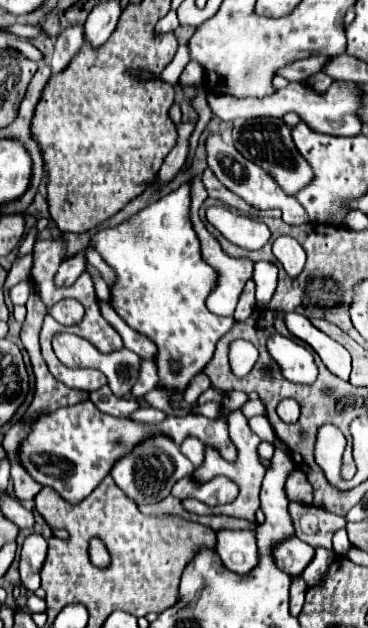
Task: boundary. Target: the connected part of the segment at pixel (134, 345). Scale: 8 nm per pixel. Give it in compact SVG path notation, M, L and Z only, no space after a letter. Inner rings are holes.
M98 300L98 306L100 306L100 314L104 316L104 320L106 320L110 326L114 326L114 330L122 336L124 348L136 352L140 358L152 358L152 360L154 360L156 346L154 346L148 338L144 338L142 334L138 334L138 332L134 332L132 328L128 328L128 326L124 324L124 320L112 310L112 306L110 306L108 302Z

